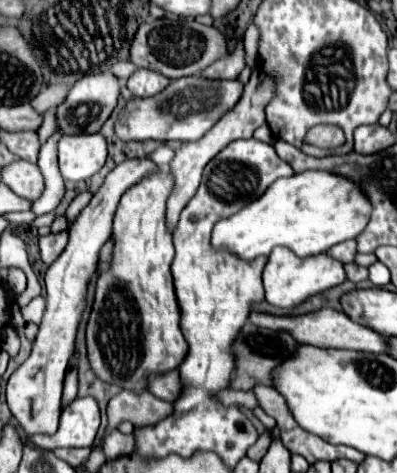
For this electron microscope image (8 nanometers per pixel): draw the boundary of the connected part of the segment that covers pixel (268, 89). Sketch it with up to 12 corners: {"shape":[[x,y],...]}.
{"shape":[[254,69],[244,95],[168,165],[174,191],[166,225],[194,197],[206,163],[266,123],[274,79]]}

